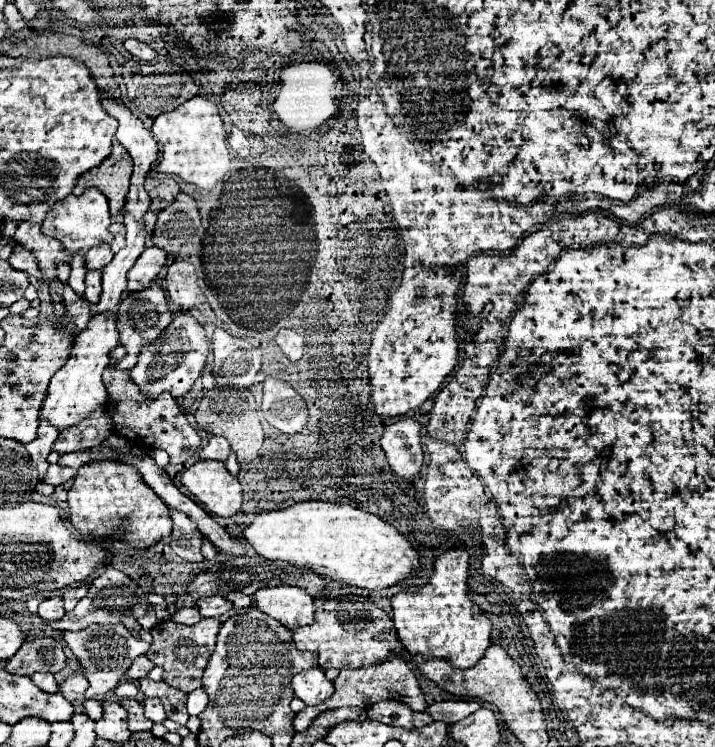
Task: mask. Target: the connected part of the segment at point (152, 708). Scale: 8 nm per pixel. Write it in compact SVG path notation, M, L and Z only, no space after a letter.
M147 698L147 700L143 702L143 706L145 706L145 716L147 716L151 722L163 722L163 720L167 718L159 698Z

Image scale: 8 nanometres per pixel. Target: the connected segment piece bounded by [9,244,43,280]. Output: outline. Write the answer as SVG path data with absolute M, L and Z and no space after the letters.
M17 244L9 256L9 264L15 268L15 270L23 270L25 274L29 276L35 276L37 280L43 278L39 266L37 266L37 260L33 258L33 252L31 250L25 250L25 246Z

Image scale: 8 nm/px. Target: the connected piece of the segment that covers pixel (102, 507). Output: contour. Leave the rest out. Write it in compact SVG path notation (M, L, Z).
M101 460L83 464L77 470L75 484L67 492L69 504L69 518L73 526L79 530L81 536L103 538L113 534L117 528L119 518L129 520L129 530L123 536L123 542L131 544L133 548L149 548L163 536L171 534L171 510L169 506L145 486L137 468L119 460Z

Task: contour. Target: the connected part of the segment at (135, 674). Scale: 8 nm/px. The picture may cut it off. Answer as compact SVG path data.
M141 656L141 658L137 658L137 660L133 662L133 666L127 670L127 678L131 678L131 680L139 680L139 678L147 676L153 668L155 668L155 664L153 664L147 656Z

